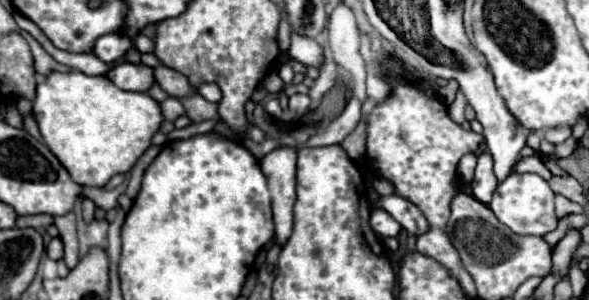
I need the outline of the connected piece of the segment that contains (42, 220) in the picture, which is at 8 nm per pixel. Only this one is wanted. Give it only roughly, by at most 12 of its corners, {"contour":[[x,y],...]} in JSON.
{"contour":[[48,214],[20,216],[18,228],[48,228],[54,222]]}

